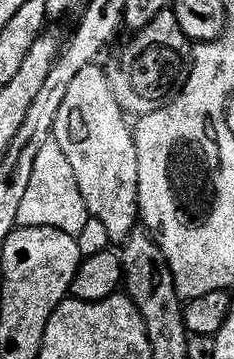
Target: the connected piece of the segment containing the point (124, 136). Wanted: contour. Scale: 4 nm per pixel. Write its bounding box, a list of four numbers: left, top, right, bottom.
[52,62,141,242]

